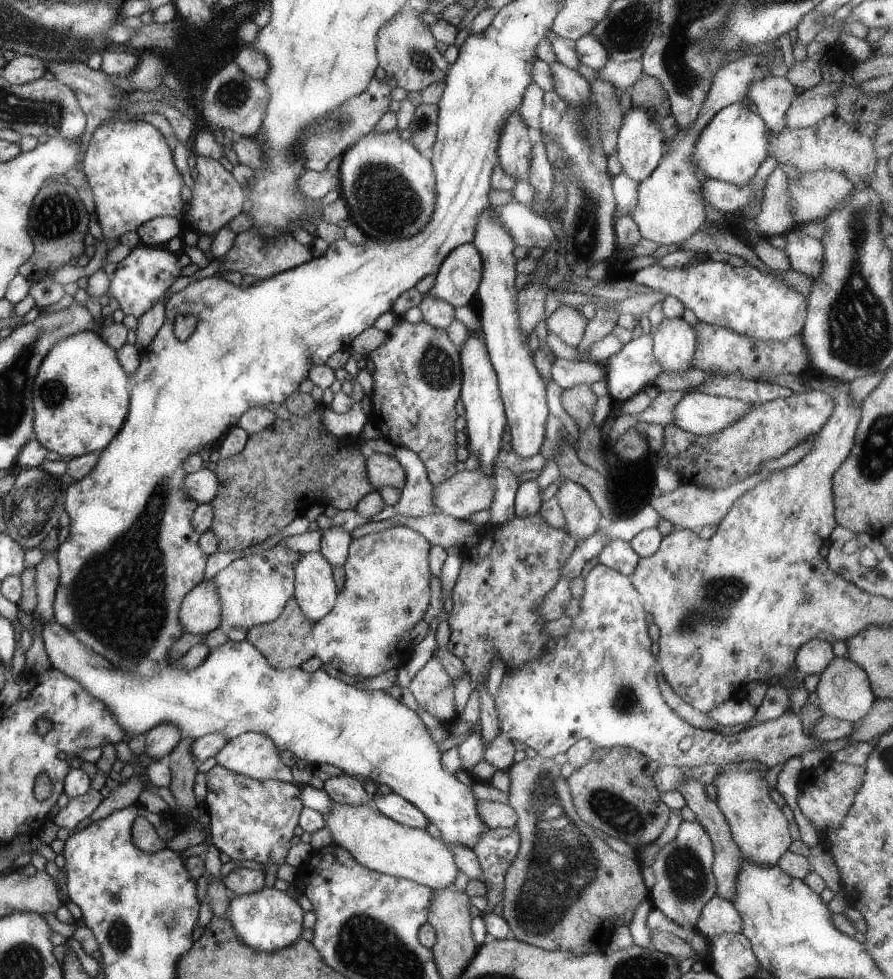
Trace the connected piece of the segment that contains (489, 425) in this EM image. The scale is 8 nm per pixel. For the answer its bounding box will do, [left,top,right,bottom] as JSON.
[459,332,507,476]

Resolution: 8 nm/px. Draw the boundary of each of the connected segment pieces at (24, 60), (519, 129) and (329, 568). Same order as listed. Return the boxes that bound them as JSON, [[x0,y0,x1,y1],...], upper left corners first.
[[4,54,48,85],[497,110,533,181],[295,552,338,624]]

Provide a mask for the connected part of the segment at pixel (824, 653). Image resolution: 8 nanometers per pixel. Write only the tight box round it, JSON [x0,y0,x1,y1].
[795,638,834,676]

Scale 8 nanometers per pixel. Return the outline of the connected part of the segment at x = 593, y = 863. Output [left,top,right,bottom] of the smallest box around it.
[502,755,649,955]

